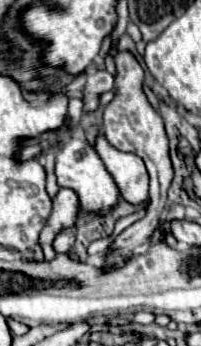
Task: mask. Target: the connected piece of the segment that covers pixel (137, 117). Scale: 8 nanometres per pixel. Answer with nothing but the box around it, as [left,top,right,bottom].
[104,51,172,267]

